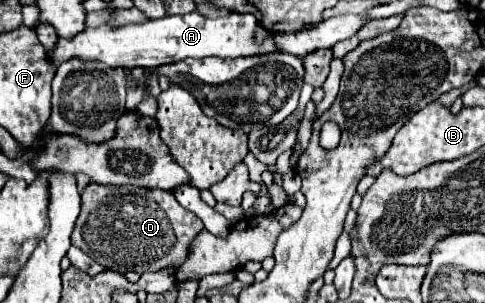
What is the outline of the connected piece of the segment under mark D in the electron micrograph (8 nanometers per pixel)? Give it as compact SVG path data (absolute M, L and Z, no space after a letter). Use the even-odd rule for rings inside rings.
M89 182L81 192L81 214L75 222L71 242L105 270L159 272L177 270L191 250L191 242L203 230L203 222L185 210L171 192L139 186L101 186Z

